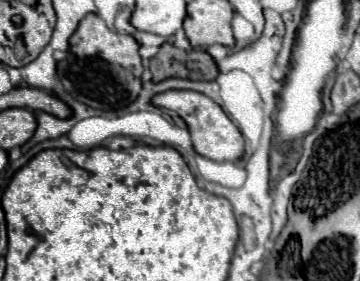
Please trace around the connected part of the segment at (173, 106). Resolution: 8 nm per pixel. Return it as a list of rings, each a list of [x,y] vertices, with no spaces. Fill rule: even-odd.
[[[164,91],[152,97],[154,107],[176,111],[188,125],[194,151],[212,161],[236,161],[244,153],[244,137],[238,127],[226,117],[222,107],[198,91]]]

